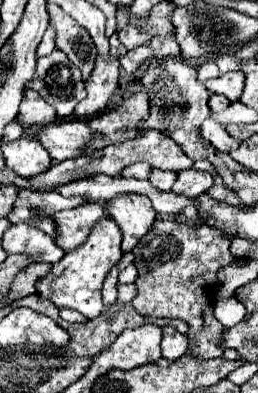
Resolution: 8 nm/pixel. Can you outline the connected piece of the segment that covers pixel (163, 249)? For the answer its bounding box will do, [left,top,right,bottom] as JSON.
[132,219,234,359]

